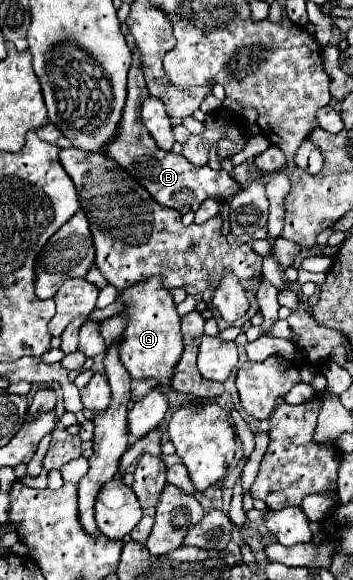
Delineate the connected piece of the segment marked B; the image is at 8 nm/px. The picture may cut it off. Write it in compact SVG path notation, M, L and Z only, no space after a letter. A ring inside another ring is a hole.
M136 50L132 54L132 66L128 74L128 98L122 112L122 122L118 124L118 132L114 140L102 148L102 154L112 158L128 174L132 174L132 178L136 178L136 182L140 182L160 206L174 208L180 214L186 214L188 210L196 212L202 200L206 198L216 198L216 202L226 202L230 196L234 196L240 190L240 184L226 170L194 166L192 162L188 162L184 154L164 152L156 146L154 138L148 134L148 130L140 122L140 102L142 102L144 90L146 90L146 82L140 70L140 52Z

